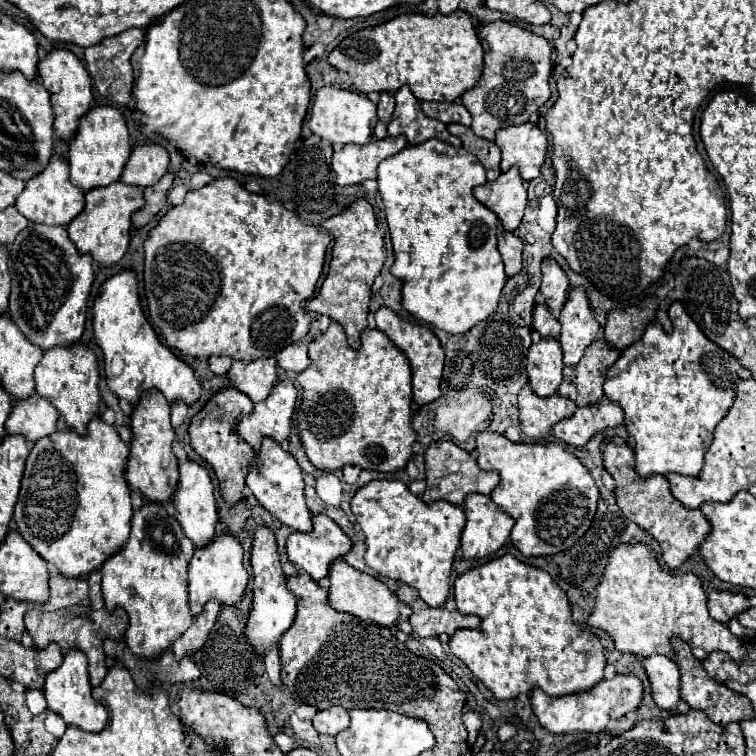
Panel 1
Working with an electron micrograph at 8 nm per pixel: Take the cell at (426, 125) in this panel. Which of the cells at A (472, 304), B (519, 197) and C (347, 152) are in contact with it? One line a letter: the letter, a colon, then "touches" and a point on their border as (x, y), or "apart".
A: touches (439, 140)
B: apart
C: touches (399, 135)

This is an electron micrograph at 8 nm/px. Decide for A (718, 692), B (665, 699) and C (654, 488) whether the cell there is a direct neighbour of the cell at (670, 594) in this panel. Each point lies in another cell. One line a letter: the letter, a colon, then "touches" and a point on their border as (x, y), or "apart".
A: touches (686, 643)
B: touches (659, 654)
C: touches (661, 562)

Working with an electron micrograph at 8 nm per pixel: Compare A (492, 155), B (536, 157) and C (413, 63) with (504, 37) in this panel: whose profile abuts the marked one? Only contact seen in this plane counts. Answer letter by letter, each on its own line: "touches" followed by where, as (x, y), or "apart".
A: touches (480, 136)
B: touches (509, 125)
C: touches (483, 62)

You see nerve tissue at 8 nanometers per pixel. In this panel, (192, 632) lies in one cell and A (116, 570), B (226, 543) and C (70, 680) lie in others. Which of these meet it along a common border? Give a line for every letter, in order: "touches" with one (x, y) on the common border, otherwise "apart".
A: touches (183, 633)
B: touches (203, 607)
C: apart

